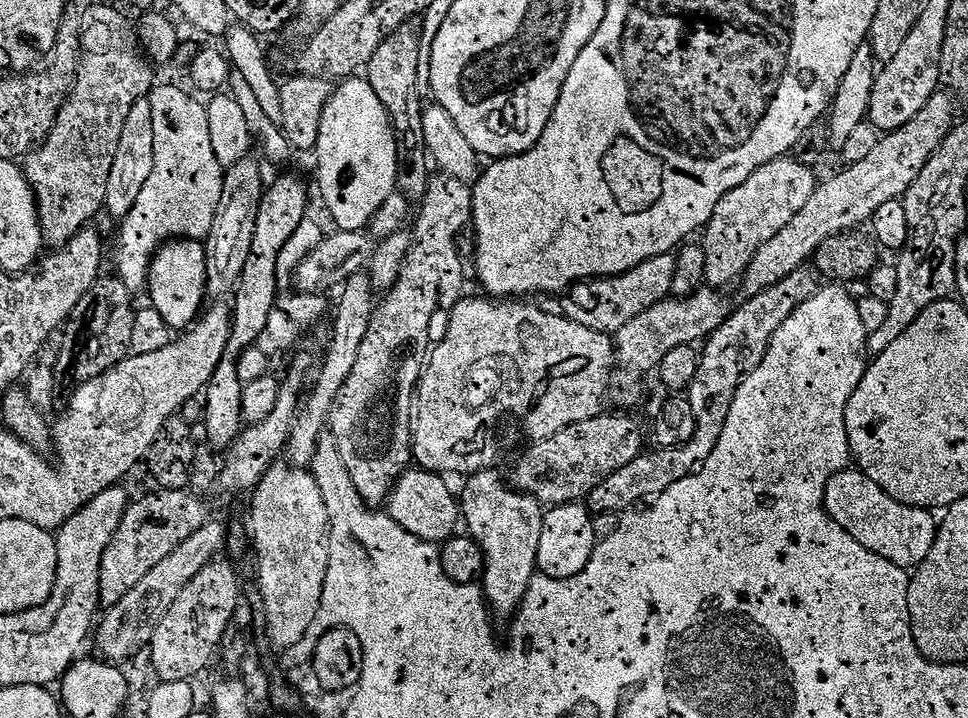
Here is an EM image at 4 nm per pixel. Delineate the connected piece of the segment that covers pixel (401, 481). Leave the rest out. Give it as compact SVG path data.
M421 466L409 467L396 480L386 505L388 515L398 522L398 526L437 546L457 535L459 528L456 527L461 527L462 524L461 501L444 480L447 479L435 471L428 471Z

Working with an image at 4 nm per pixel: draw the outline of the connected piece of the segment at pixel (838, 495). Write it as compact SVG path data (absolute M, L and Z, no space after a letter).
M849 466L834 473L824 486L824 509L854 538L854 542L862 542L866 550L886 558L886 562L894 562L894 566L905 570L915 570L930 554L934 546L934 538L938 520L929 509L915 508L909 504L898 502L882 490L866 473Z

